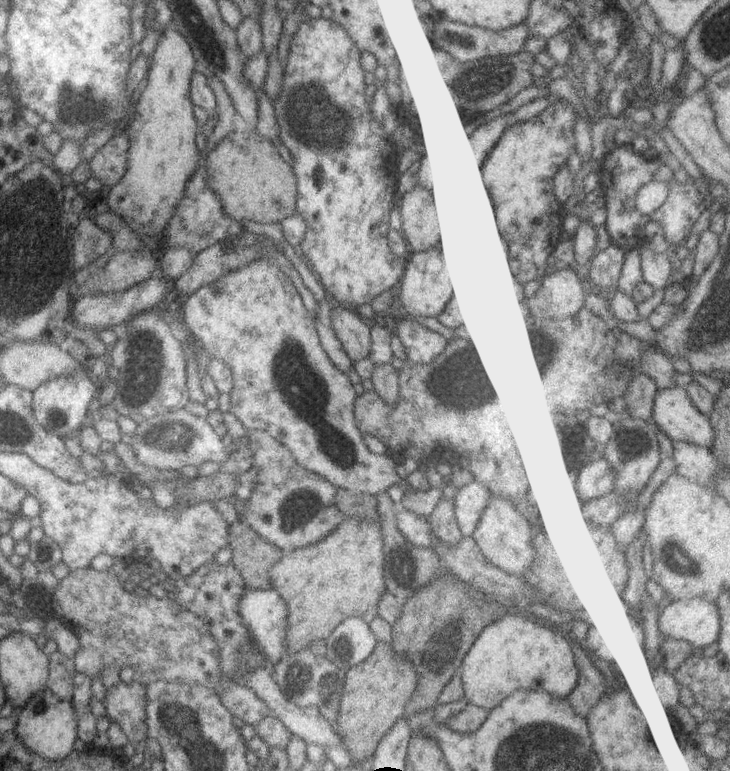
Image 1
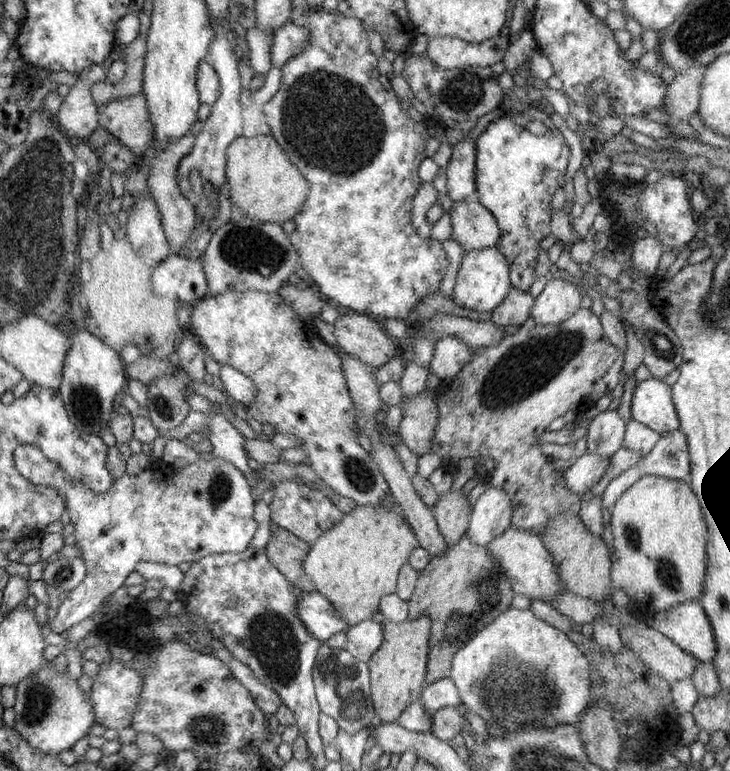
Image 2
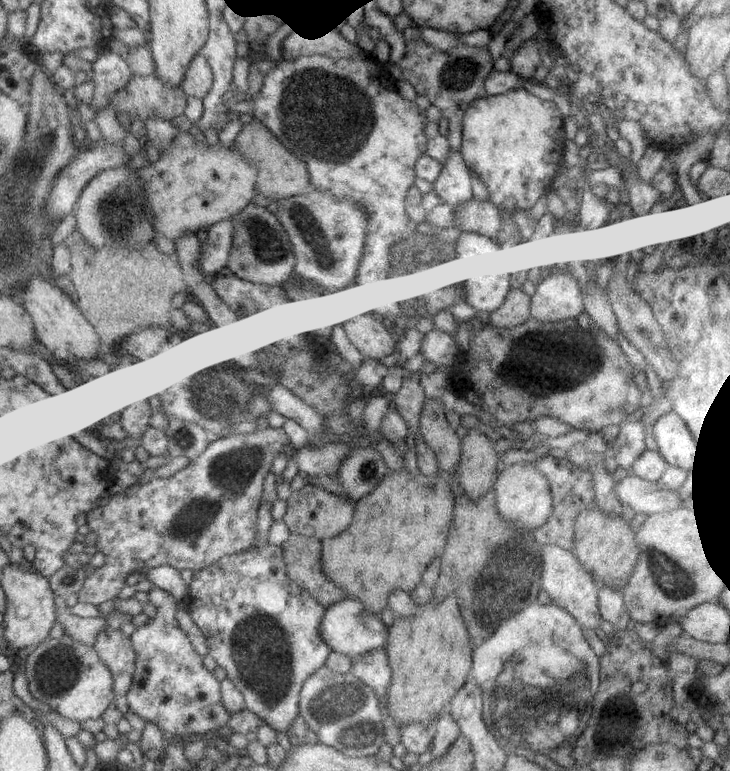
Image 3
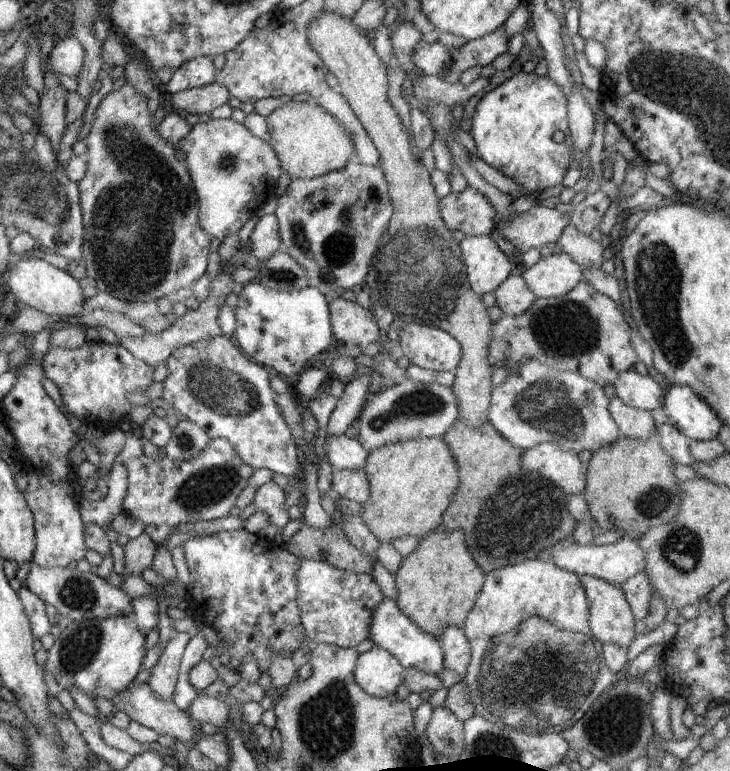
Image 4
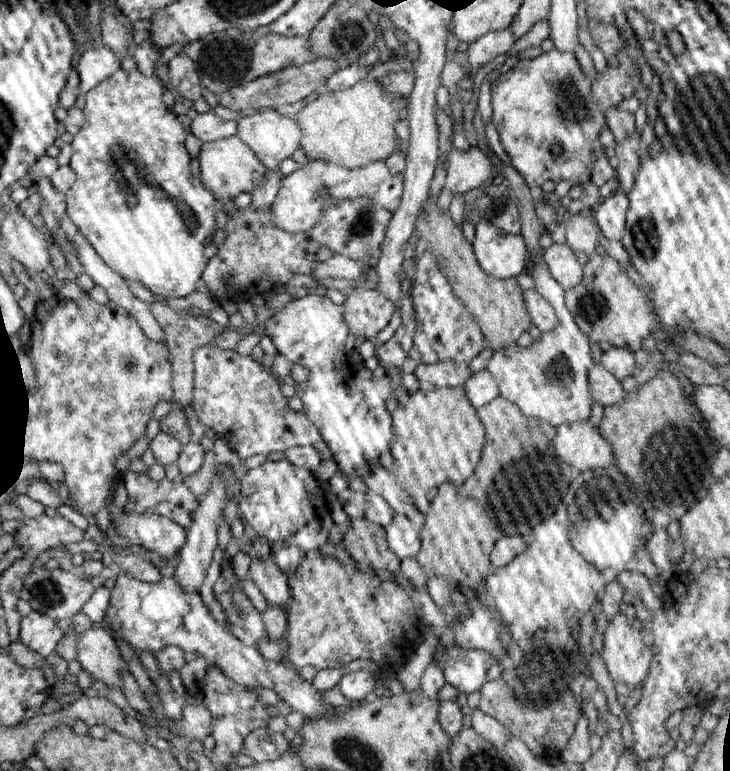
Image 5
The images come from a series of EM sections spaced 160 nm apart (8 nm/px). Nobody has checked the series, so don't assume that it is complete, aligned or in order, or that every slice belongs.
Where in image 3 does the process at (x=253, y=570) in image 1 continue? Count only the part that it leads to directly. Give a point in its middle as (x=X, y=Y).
(x=303, y=556)

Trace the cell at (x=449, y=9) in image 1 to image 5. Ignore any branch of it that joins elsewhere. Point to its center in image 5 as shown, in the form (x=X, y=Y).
(x=492, y=3)

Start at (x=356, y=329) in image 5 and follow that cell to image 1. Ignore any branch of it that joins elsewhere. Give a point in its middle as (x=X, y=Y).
(x=353, y=334)

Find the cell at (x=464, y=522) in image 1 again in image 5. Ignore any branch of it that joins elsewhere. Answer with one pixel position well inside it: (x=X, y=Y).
(x=577, y=444)

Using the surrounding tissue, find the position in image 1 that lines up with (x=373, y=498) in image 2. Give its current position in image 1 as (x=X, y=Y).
(x=364, y=479)

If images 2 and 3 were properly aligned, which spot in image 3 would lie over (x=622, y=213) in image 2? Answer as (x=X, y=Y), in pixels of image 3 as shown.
(x=615, y=193)

